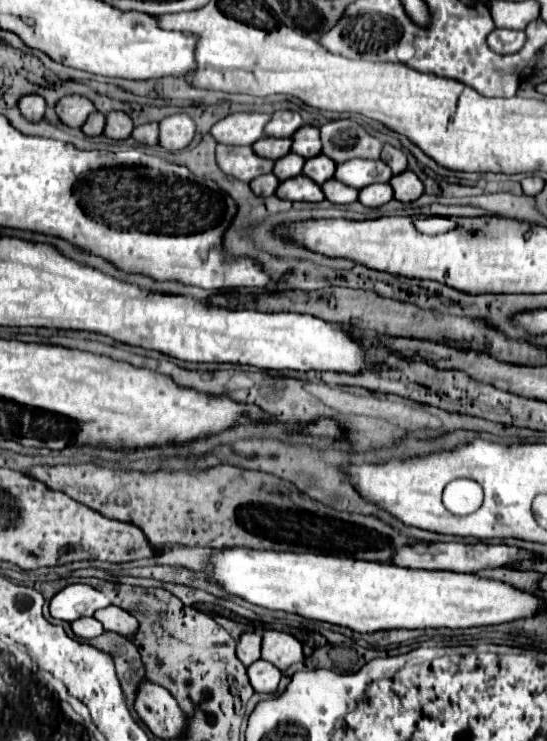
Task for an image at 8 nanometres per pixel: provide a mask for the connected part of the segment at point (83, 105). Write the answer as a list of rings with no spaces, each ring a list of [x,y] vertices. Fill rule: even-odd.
[[[71,94],[71,96],[65,96],[59,100],[57,104],[57,114],[59,118],[67,124],[67,126],[75,126],[75,128],[81,128],[81,124],[87,122],[89,114],[95,112],[95,104],[85,98],[85,96],[79,96],[79,94]]]

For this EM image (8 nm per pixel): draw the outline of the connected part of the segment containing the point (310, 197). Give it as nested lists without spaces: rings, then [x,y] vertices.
[[[295,176],[289,180],[283,180],[275,192],[283,200],[305,200],[305,202],[321,202],[325,200],[325,194],[319,184],[309,180],[307,176]]]

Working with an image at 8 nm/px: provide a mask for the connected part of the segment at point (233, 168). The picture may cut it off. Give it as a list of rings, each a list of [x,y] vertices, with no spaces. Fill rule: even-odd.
[[[217,144],[217,164],[219,168],[243,182],[251,182],[261,174],[273,172],[273,160],[257,156],[251,146],[231,146]]]

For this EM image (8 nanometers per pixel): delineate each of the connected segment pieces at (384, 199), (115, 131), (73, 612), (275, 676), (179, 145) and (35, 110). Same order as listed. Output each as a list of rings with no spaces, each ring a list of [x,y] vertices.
[[[371,184],[369,188],[361,190],[359,202],[369,208],[379,208],[393,200],[393,188],[389,184]]]
[[[109,112],[107,114],[107,124],[105,124],[105,136],[115,138],[115,140],[123,140],[129,138],[133,132],[133,120],[129,114],[125,112]]]
[[[71,584],[63,588],[49,604],[51,616],[57,620],[73,622],[83,616],[93,616],[97,610],[107,608],[111,600],[89,584]]]
[[[259,660],[257,664],[251,664],[247,668],[251,686],[255,692],[265,692],[265,694],[275,694],[279,680],[281,680],[281,672],[277,668],[273,668],[273,664]]]
[[[175,114],[159,124],[161,134],[159,134],[159,144],[167,150],[183,150],[191,144],[195,136],[195,122],[189,114]]]
[[[23,96],[21,98],[21,114],[29,120],[29,122],[39,122],[45,116],[45,98],[41,96]]]

